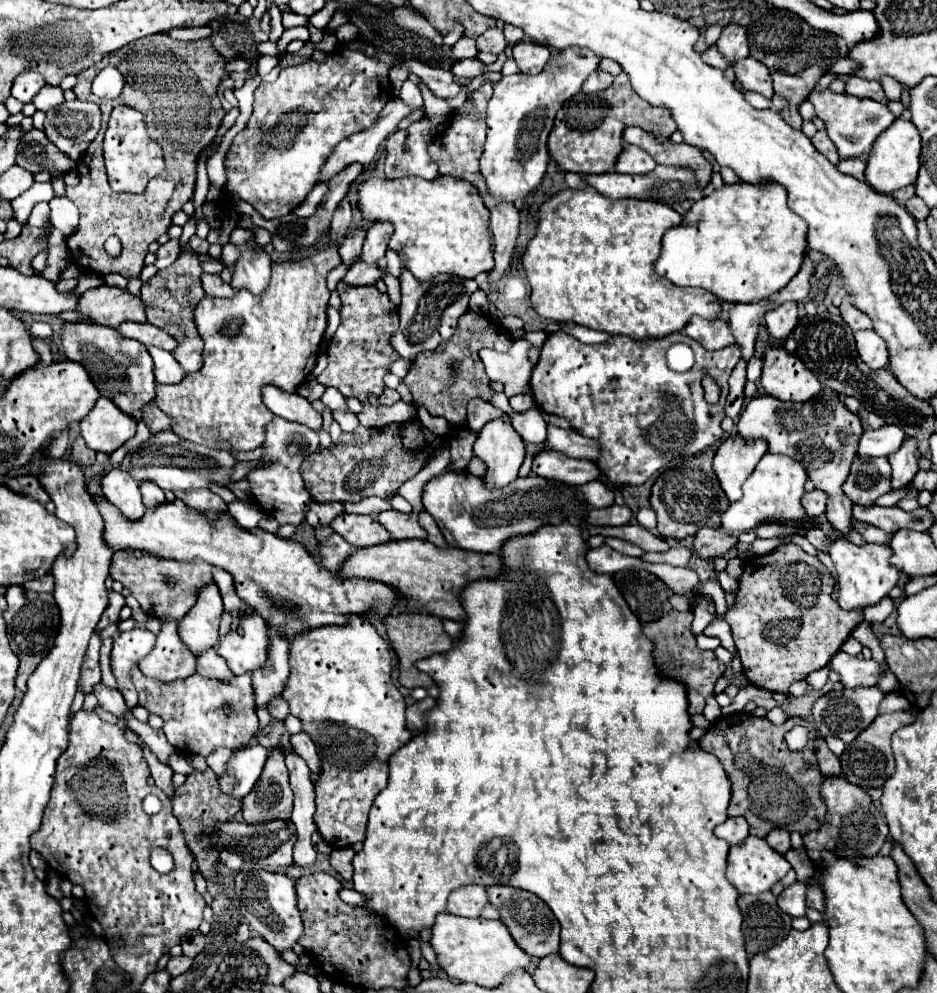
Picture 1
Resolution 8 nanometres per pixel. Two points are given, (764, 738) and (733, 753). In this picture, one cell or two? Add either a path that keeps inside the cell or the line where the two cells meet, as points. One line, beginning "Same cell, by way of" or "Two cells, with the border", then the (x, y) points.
Same cell, by way of (744, 727), (733, 746)

